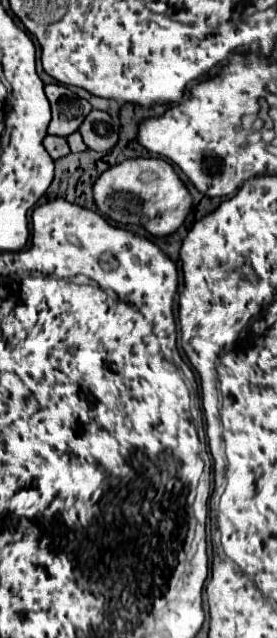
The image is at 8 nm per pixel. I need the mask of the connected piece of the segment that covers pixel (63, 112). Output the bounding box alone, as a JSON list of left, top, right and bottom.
[44,83,92,137]

